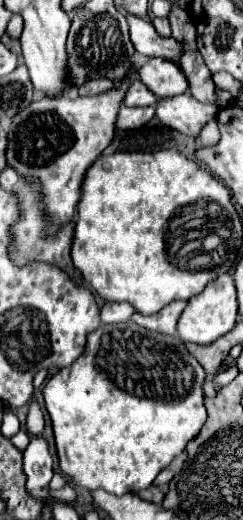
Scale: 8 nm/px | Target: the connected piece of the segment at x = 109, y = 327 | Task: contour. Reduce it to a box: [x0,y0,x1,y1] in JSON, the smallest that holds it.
[44,324,206,496]

